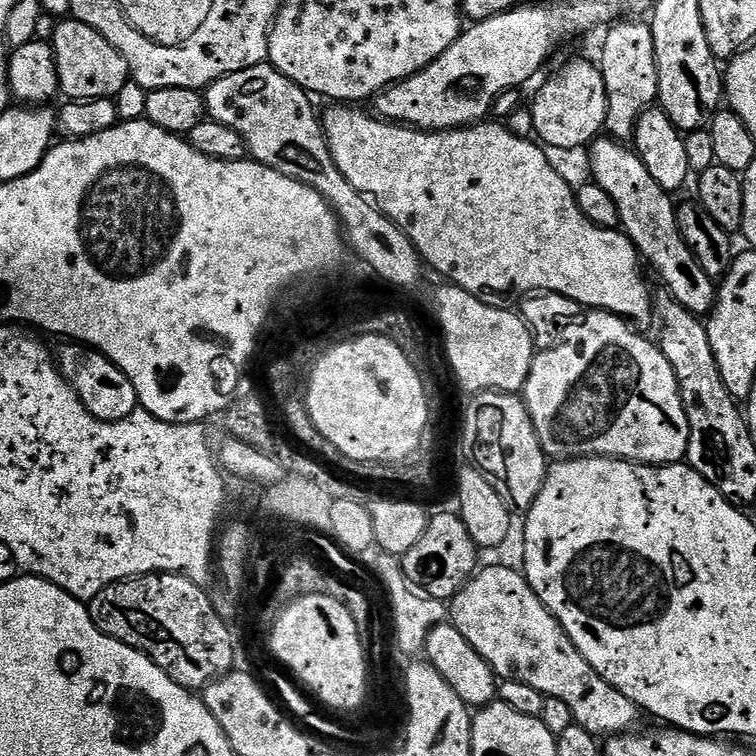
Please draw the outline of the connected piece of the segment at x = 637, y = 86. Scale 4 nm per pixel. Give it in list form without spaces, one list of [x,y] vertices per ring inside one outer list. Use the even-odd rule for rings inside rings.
[[[625,18],[611,25],[604,34],[604,45],[598,57],[602,82],[606,86],[604,132],[613,140],[628,142],[636,135],[638,118],[658,100],[658,66],[654,58],[652,26],[640,18]]]

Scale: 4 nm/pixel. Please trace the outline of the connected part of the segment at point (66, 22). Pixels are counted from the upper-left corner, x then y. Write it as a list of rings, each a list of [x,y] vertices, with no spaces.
[[[64,18],[56,25],[50,41],[54,50],[54,58],[58,66],[58,82],[60,92],[67,99],[119,97],[119,92],[130,84],[130,73],[126,66],[126,58],[98,34],[90,26],[86,26],[79,18]]]

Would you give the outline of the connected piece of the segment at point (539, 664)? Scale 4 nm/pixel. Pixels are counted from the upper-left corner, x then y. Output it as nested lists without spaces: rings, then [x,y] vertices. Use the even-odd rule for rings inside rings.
[[[500,564],[494,565],[493,568],[483,568],[473,575],[457,596],[452,597],[450,623],[459,630],[462,638],[466,638],[466,642],[470,642],[470,646],[474,646],[474,650],[478,650],[478,654],[482,654],[482,658],[486,658],[497,677],[526,682],[526,686],[534,686],[534,690],[544,696],[553,696],[566,702],[566,706],[570,706],[573,721],[590,730],[597,738],[607,738],[635,729],[638,715],[636,704],[630,702],[626,694],[614,690],[614,686],[603,680],[589,666],[586,658],[582,658],[566,630],[552,617],[552,612],[541,602],[538,594],[534,594],[523,571],[516,569],[515,572],[514,569],[503,568]]]

